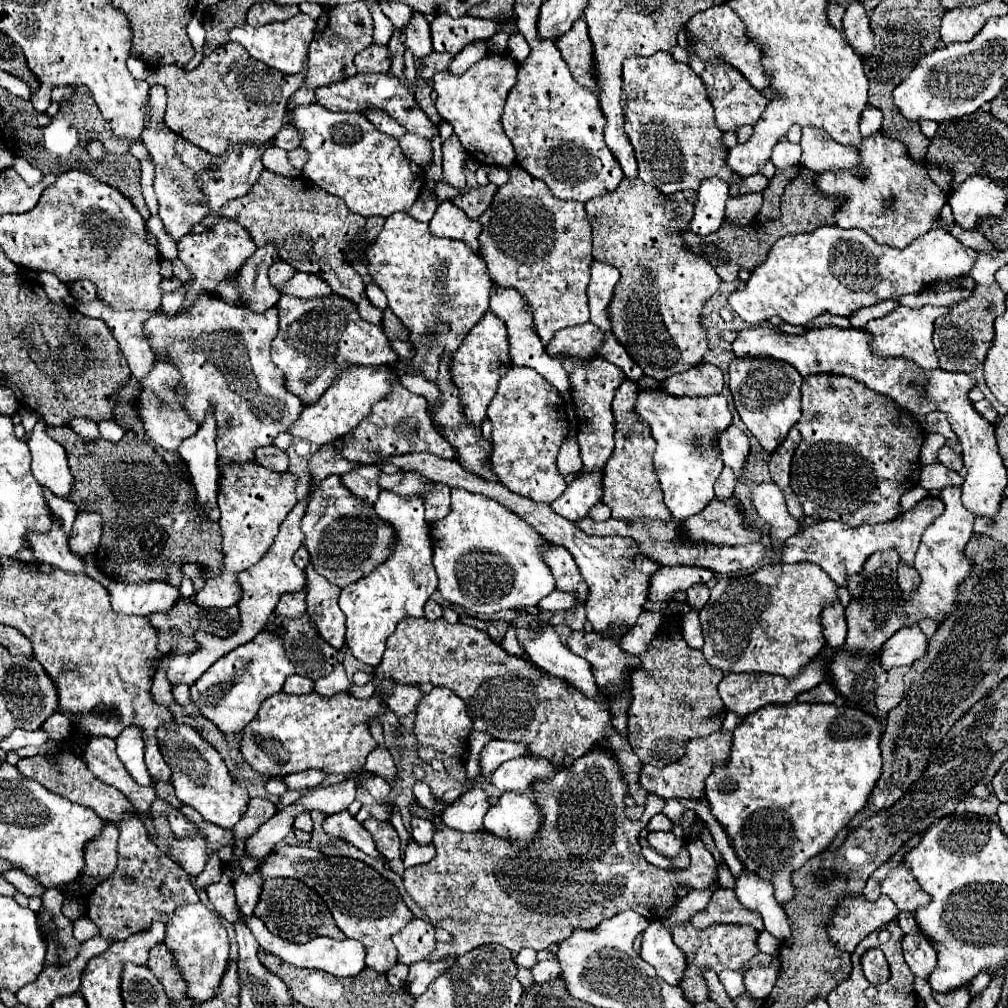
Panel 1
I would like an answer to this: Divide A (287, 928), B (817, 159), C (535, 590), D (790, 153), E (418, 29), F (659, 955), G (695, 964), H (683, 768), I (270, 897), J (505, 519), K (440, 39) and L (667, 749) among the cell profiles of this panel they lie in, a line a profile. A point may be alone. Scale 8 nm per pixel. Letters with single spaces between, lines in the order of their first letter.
A I
B
C J
D
E
F
G
H
K
L

